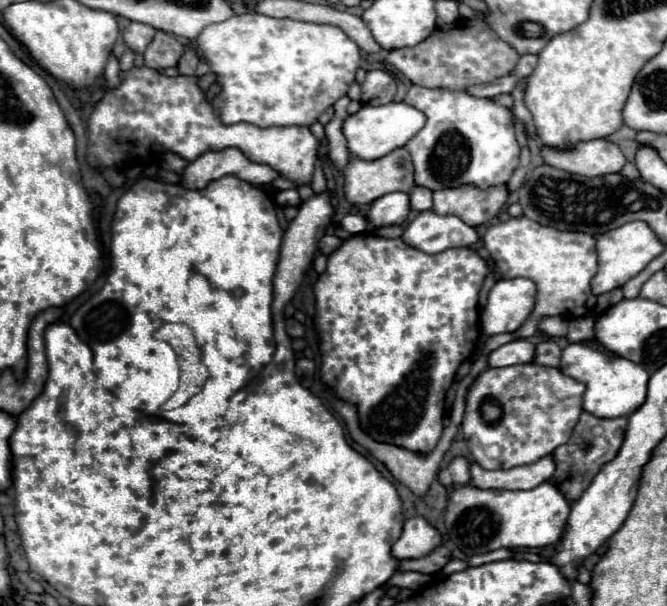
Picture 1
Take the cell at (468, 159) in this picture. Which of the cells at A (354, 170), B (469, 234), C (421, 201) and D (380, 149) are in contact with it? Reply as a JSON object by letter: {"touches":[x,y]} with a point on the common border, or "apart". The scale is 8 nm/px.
{"A":{"touches":[411,165]},"B":"apart","C":{"touches":[425,187]},"D":{"touches":[424,121]}}

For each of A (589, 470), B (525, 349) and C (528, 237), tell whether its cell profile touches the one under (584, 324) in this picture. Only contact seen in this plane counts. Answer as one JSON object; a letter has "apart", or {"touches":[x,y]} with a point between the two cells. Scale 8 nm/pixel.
{"A":"apart","B":"apart","C":{"touches":[580,316]}}

